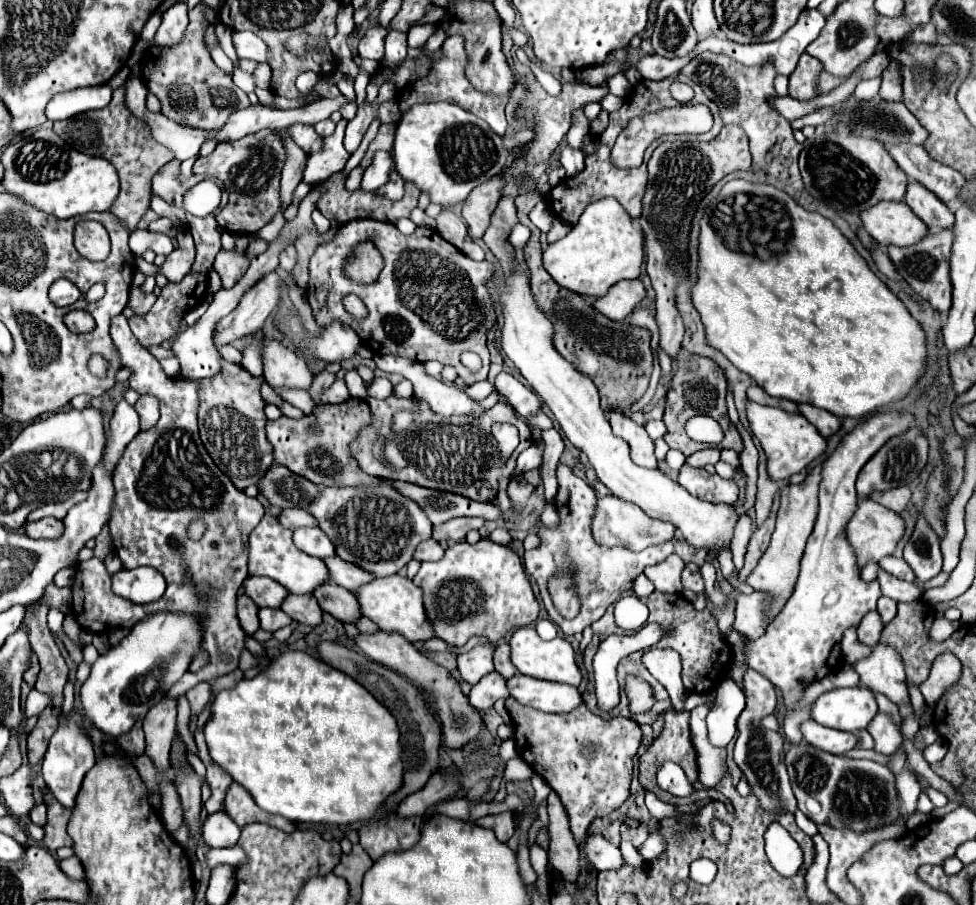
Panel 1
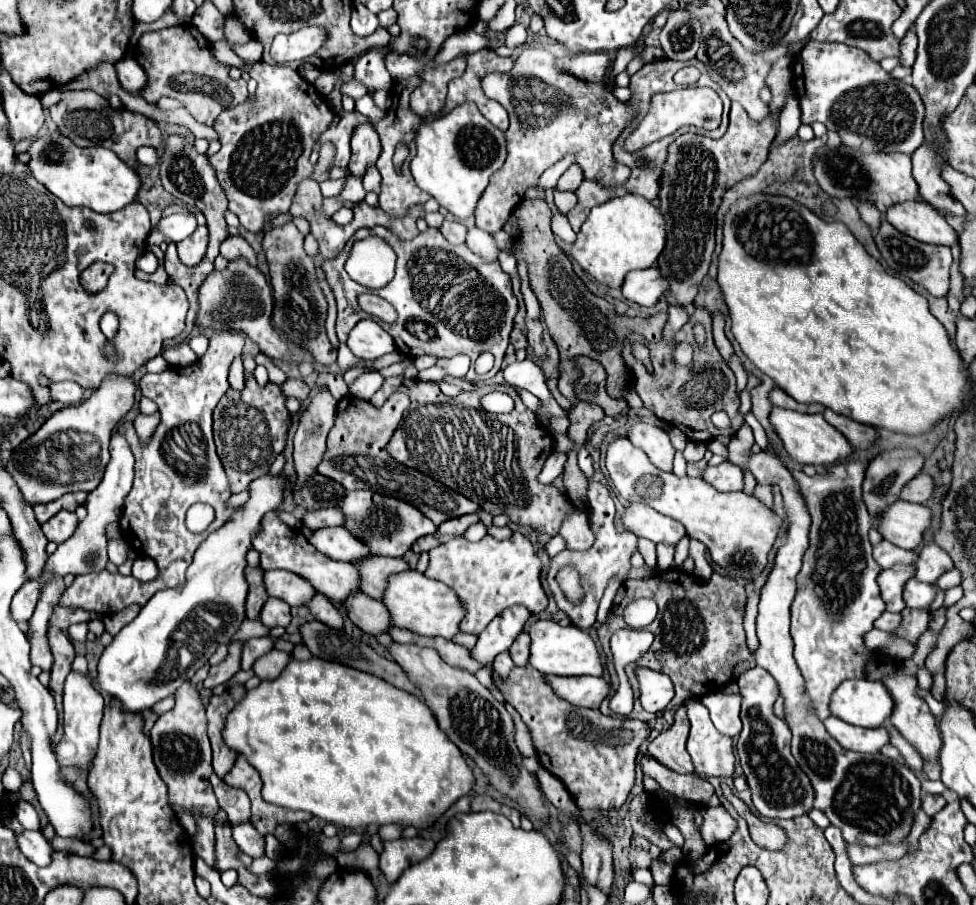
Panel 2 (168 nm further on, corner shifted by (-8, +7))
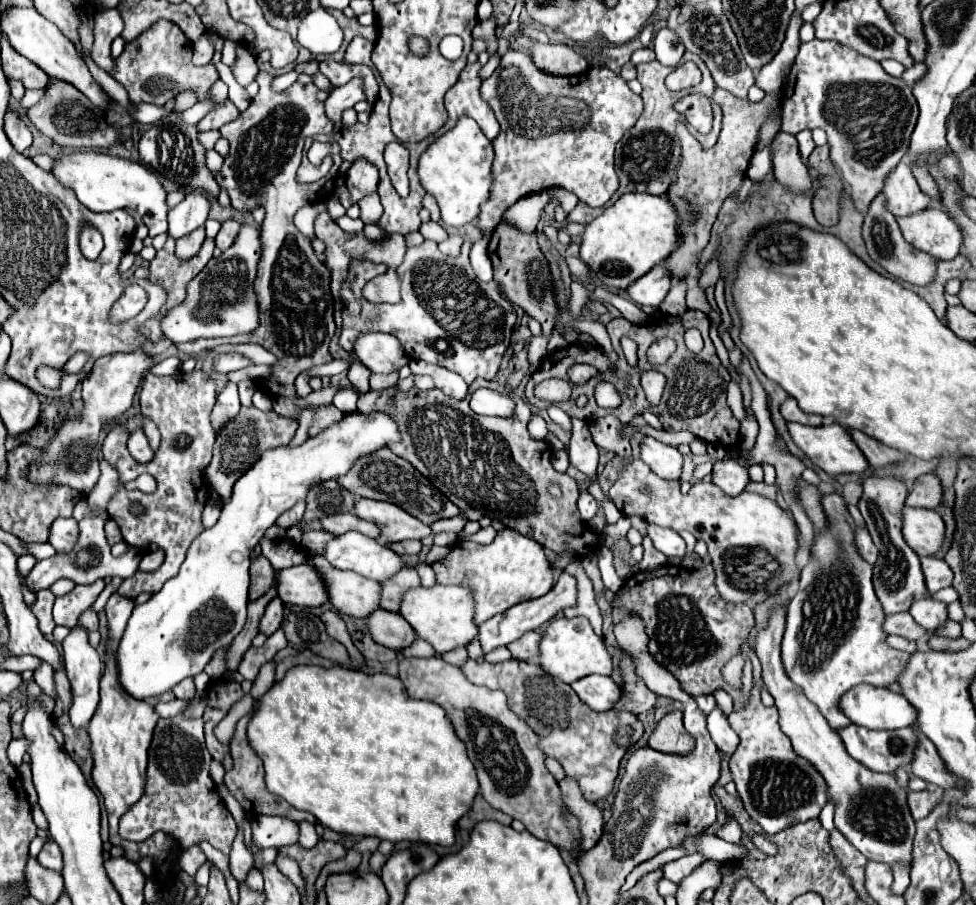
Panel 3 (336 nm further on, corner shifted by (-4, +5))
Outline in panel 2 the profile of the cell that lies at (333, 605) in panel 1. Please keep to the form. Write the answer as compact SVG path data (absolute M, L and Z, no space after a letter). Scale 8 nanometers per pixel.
M354 592L344 600L344 608L348 610L348 618L366 634L382 634L390 628L390 614L386 612L382 600L374 600L364 592Z

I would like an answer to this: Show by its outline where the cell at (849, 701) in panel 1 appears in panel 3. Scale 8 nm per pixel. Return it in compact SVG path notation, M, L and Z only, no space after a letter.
M866 684L848 690L840 708L854 724L868 730L896 730L918 720L918 710L902 694Z

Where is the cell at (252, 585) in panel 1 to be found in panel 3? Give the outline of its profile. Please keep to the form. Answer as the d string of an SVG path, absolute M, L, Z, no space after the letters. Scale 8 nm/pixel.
M308 562L280 570L278 596L284 604L298 606L322 606L328 602L328 590L322 574Z

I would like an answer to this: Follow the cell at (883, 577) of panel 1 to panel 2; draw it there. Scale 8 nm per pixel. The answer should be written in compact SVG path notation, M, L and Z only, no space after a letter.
M916 578L904 584L904 602L910 608L930 608L934 600L934 588L930 584L922 584Z

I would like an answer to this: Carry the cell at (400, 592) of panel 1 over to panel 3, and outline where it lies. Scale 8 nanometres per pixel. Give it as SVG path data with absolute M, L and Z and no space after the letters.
M436 584L434 588L420 586L418 590L410 590L402 600L400 614L410 622L418 638L432 644L438 654L444 654L460 646L468 646L478 634L478 626L474 622L474 598L472 590L466 586Z

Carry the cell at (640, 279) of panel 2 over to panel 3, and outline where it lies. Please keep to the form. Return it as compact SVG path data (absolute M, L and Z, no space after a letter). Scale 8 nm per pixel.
M658 264L658 266L654 266L654 270L650 270L650 274L644 274L626 292L632 298L632 302L636 302L640 306L658 308L662 304L662 300L666 298L670 286L672 286L670 270L664 264Z

